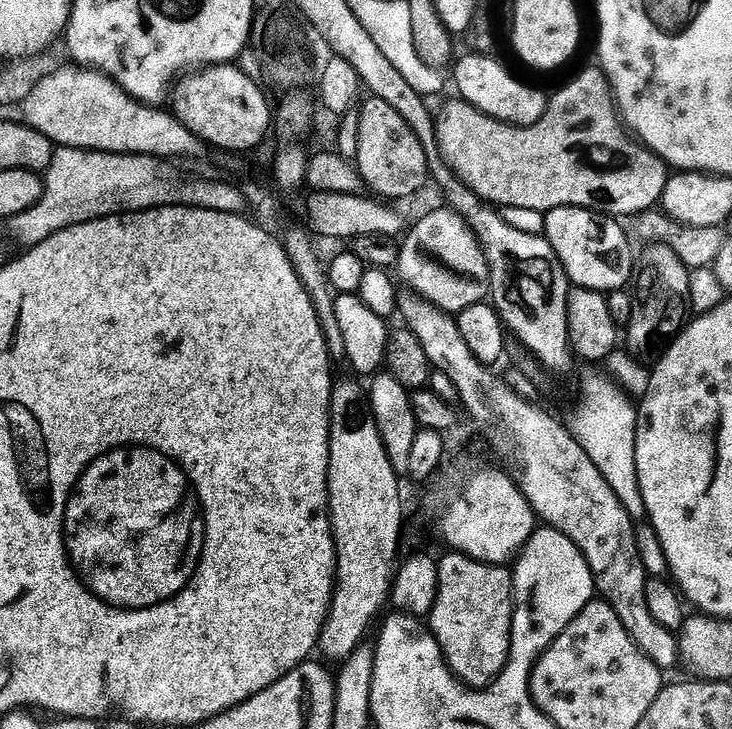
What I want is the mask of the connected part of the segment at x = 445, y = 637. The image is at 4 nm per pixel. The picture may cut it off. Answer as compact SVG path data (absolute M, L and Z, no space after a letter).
M455 550L447 554L438 560L439 586L436 604L430 613L430 631L440 644L453 675L471 689L482 689L500 674L511 654L513 569L483 564Z

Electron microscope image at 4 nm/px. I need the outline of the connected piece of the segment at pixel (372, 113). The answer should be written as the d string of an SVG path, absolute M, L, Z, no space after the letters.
M365 99L359 105L358 111L360 114L358 154L354 164L365 185L369 189L373 188L371 191L377 197L388 202L404 200L407 196L422 191L424 183L427 180L429 183L430 180L430 172L428 176L429 153L426 151L424 144L415 136L414 130L406 124L397 110L394 110L389 103L382 100Z

